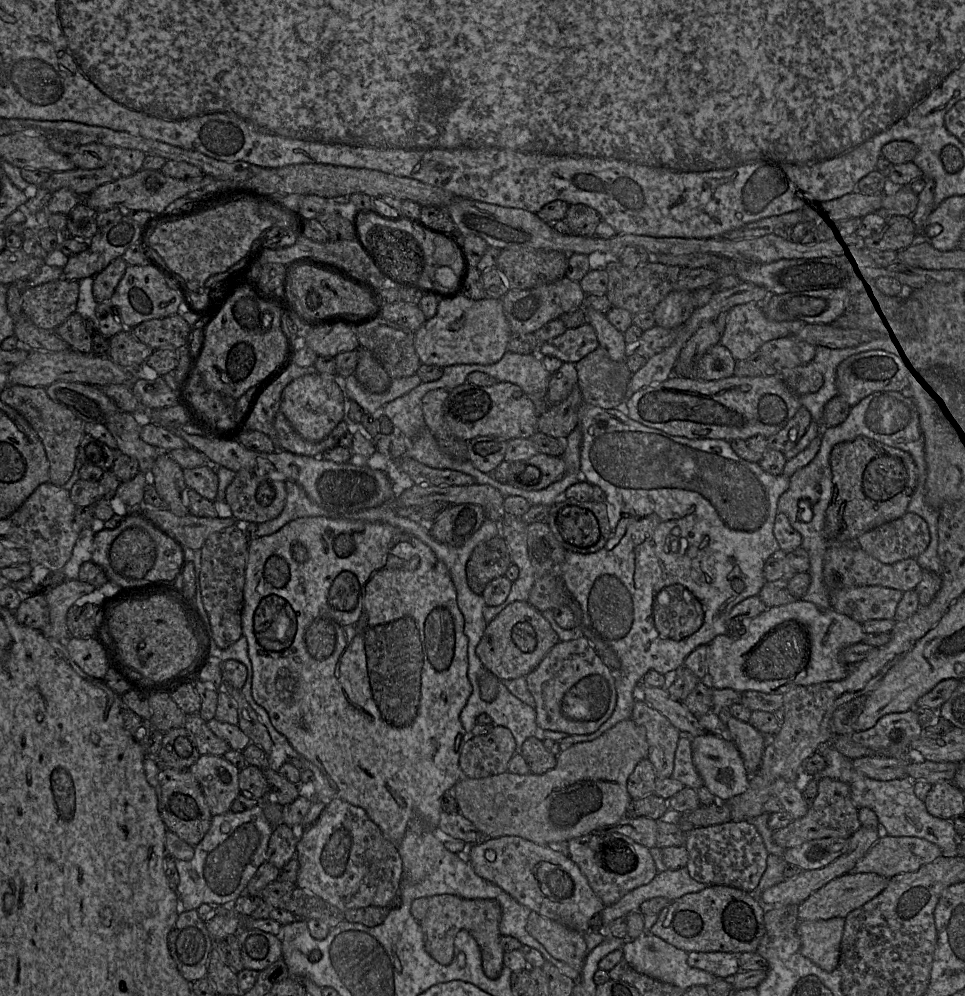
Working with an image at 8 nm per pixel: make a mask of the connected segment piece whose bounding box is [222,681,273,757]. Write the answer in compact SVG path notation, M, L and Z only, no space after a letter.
M223 683L222 689L236 702L238 710L238 726L250 738L251 743L258 745L268 755L271 753L273 741L267 728L260 722L258 715L248 704L241 690Z

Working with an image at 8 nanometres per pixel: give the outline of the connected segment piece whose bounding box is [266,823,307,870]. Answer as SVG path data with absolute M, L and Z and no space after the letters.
M285 823L274 827L268 843L266 861L281 870L296 856L297 843L306 829L292 828Z

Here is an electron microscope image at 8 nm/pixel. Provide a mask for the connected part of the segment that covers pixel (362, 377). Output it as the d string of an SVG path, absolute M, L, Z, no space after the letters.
M358 347L358 363L355 377L368 392L383 393L391 384L391 378L372 354L363 347Z

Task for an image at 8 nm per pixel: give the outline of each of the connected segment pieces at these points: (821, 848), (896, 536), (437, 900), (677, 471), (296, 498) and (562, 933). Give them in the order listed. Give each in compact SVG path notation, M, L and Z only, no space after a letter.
M848 838L814 839L786 849L783 858L786 863L795 864L802 870L815 870L836 860L846 851L848 845Z
M906 512L861 534L855 542L868 555L884 564L892 564L919 556L927 548L930 534L922 517Z
M440 894L429 898L429 908L425 918L420 921L422 932L424 935L424 943L426 951L438 963L449 965L454 957L454 939L460 930L467 930L476 940L482 958L482 968L485 975L490 979L496 979L500 976L504 967L504 949L501 946L501 934L499 931L499 923L502 916L502 908L498 901L493 899L466 899L452 894Z
M583 401L579 410L578 427L582 432L581 476L591 485L599 486L606 495L611 536L605 546L595 553L581 554L567 551L561 567L564 585L579 604L582 611L582 626L593 632L610 646L620 660L620 668L613 671L617 692L616 706L611 716L591 734L568 735L559 741L561 751L573 744L594 740L612 728L618 722L630 719L632 710L643 682L643 676L649 670L660 674L680 669L687 656L701 645L708 645L719 634L732 634L726 628L725 615L742 600L756 596L765 584L764 564L779 548L774 536L774 521L777 515L779 497L788 489L789 478L783 474L772 475L765 472L758 463L746 461L737 456L730 443L721 439L688 439L669 435L661 430L650 428L632 420L622 407L604 409Z
M286 481L287 498L283 511L276 518L257 525L256 538L277 532L292 520L301 517L324 516L323 508L314 503L302 487L293 481Z
M534 911L528 916L526 930L551 956L581 973L587 948L582 933Z

